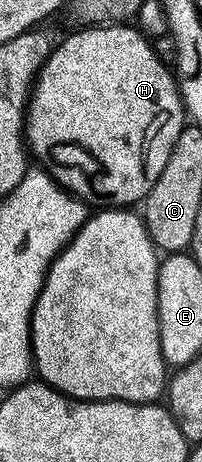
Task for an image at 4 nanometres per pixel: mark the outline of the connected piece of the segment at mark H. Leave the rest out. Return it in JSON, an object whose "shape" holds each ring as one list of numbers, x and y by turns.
{"shape":[[110,24,110,25,100,25,100,26,88,26,86,28,76,29,76,34,71,34,63,43,56,45,51,51,51,55,46,58,43,62,43,67,39,70,39,74,35,77,35,84,31,87,31,96,27,99,27,116,25,119,25,145,33,155,34,161,35,158,40,167,46,170,48,174,51,175,51,178,56,184,63,187,64,190,74,196,74,198,81,199,82,202,87,203,88,207,91,208,131,208,136,204,142,203,144,198,149,196,149,192,153,188,153,184,157,184,157,176,161,176,162,170,165,168,165,164,169,160,169,152,173,152,173,144,177,144,177,136,181,136,185,125,185,111,183,109,183,99,179,96,179,88,175,80,174,73,169,69,168,63,167,66,162,62,161,59,155,55,155,50,151,47,151,42,142,34,139,30,134,30,131,27,131,24]]}

